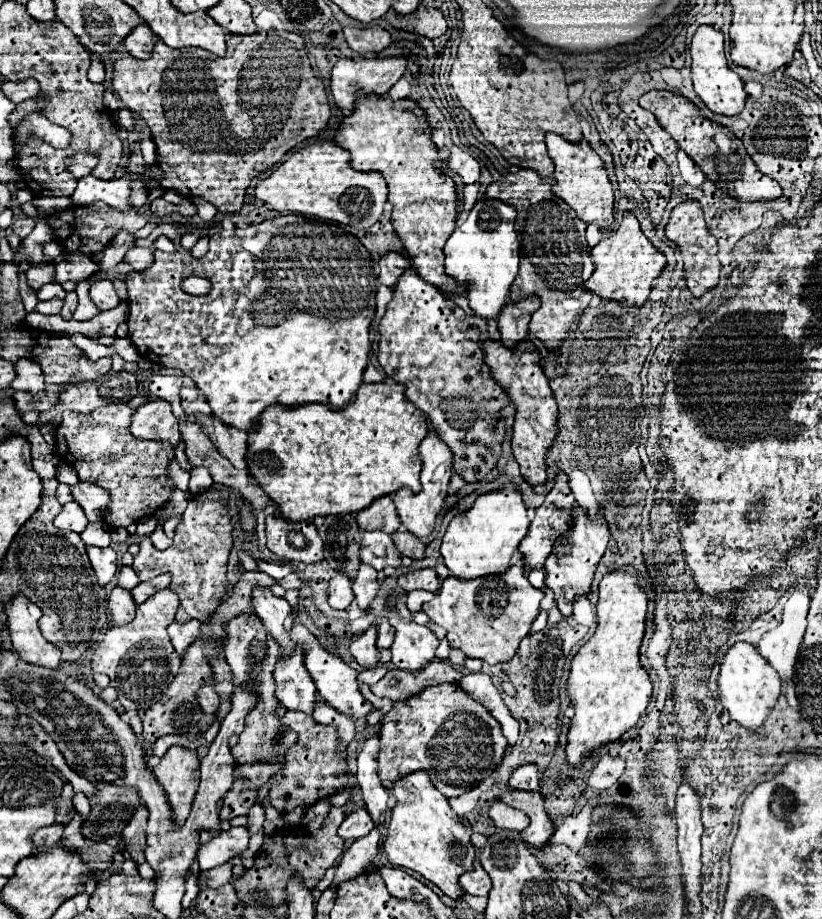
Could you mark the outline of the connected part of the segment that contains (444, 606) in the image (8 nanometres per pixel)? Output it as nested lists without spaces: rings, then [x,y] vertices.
[[[518,562],[498,578],[476,578],[474,582],[458,582],[454,576],[446,578],[434,600],[424,604],[424,612],[432,622],[446,628],[452,648],[462,650],[468,658],[498,664],[514,658],[540,612],[542,598],[544,592],[528,582],[522,562]]]

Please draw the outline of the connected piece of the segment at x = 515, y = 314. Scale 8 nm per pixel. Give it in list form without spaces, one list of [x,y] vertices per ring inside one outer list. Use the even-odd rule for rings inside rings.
[[[530,296],[516,304],[504,306],[502,314],[498,316],[498,330],[502,334],[502,344],[506,348],[516,348],[518,342],[526,340],[530,316],[540,308],[540,300]]]

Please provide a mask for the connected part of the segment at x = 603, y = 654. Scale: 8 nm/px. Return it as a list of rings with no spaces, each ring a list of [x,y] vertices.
[[[622,566],[600,580],[600,600],[596,604],[598,630],[572,660],[572,670],[568,678],[568,696],[576,708],[576,714],[572,718],[570,732],[568,732],[566,756],[568,756],[568,764],[574,768],[578,768],[584,762],[584,758],[590,756],[592,750],[602,748],[606,742],[620,738],[628,728],[634,728],[652,696],[652,680],[640,664],[640,644],[646,630],[648,596],[640,588],[638,580],[640,576],[634,566]]]

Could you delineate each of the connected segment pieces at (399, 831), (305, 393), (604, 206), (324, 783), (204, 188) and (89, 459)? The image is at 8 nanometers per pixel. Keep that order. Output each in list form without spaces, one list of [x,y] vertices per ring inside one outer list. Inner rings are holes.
[[[418,772],[418,774],[408,774],[408,778],[400,778],[398,782],[394,782],[394,788],[390,790],[398,804],[394,806],[392,810],[392,820],[390,820],[390,826],[388,826],[388,838],[384,842],[384,852],[388,856],[388,860],[394,864],[394,866],[400,866],[400,868],[408,868],[408,870],[414,870],[418,874],[422,874],[424,878],[428,878],[432,884],[436,884],[448,898],[452,900],[458,900],[464,890],[460,888],[458,884],[458,878],[472,870],[474,866],[474,846],[470,842],[470,824],[464,822],[460,816],[456,816],[452,810],[450,810],[450,804],[448,800],[434,788],[434,784],[430,782],[430,776]]]
[[[326,222],[326,230],[336,230],[336,254],[332,250],[334,244],[330,242],[330,250],[328,250],[328,240],[324,240],[324,238],[318,238],[318,240],[314,240],[314,238],[302,238],[302,250],[298,250],[298,254],[294,254],[294,256],[286,254],[286,258],[280,258],[280,250],[278,250],[278,254],[268,256],[266,260],[256,260],[250,252],[244,250],[242,238],[238,238],[236,234],[228,234],[228,232],[214,234],[210,238],[210,250],[202,258],[190,256],[190,252],[180,246],[182,230],[178,230],[178,226],[174,226],[174,224],[160,224],[160,226],[156,226],[148,234],[148,238],[144,238],[144,240],[132,240],[132,236],[128,232],[120,232],[114,238],[112,246],[144,246],[144,248],[150,248],[154,244],[154,240],[158,236],[162,236],[162,234],[166,238],[170,238],[174,242],[174,246],[176,246],[174,254],[156,250],[154,252],[154,264],[148,270],[144,270],[144,272],[130,272],[128,274],[128,280],[126,280],[126,286],[128,286],[128,304],[130,304],[130,316],[128,316],[128,328],[130,330],[128,330],[128,336],[130,336],[132,344],[136,346],[136,350],[140,352],[142,358],[150,358],[152,362],[158,362],[158,364],[162,364],[166,368],[180,368],[186,376],[190,376],[196,382],[196,386],[202,392],[202,396],[206,398],[206,402],[210,404],[212,414],[220,422],[224,422],[226,426],[234,426],[238,430],[250,432],[256,426],[258,416],[268,406],[274,406],[274,404],[282,404],[282,406],[288,406],[288,408],[304,406],[304,404],[310,404],[310,402],[330,402],[332,408],[342,408],[342,406],[350,404],[352,398],[356,396],[356,390],[362,384],[362,374],[364,374],[366,362],[368,362],[368,352],[370,352],[368,328],[370,328],[370,322],[374,318],[374,310],[376,308],[366,308],[360,314],[356,314],[354,318],[346,318],[346,322],[342,322],[342,226]],[[190,274],[208,278],[212,282],[212,292],[206,294],[206,296],[190,296],[190,294],[186,294],[180,288],[180,284]]]
[[[546,134],[546,146],[548,154],[556,166],[554,170],[554,186],[552,194],[562,198],[576,214],[582,218],[586,224],[596,224],[600,230],[608,230],[612,224],[612,210],[614,210],[614,192],[612,184],[606,176],[604,162],[600,156],[592,150],[588,142],[580,144],[568,144],[562,136],[558,134]]]
[[[286,712],[280,718],[282,726],[286,726],[286,730],[296,732],[296,744],[288,748],[288,752],[284,754],[282,762],[282,776],[284,780],[278,784],[270,784],[268,788],[268,802],[278,810],[278,812],[290,812],[294,808],[308,808],[312,804],[316,804],[318,800],[340,792],[342,788],[348,786],[348,764],[346,758],[340,756],[340,748],[338,748],[338,730],[330,724],[318,724],[314,722],[312,716],[302,714],[302,712]]]
[[[274,30],[274,32],[258,32],[252,36],[228,36],[228,38],[230,38],[228,50],[226,50],[224,58],[214,58],[210,52],[198,50],[198,48],[170,50],[164,42],[156,44],[150,60],[136,60],[130,54],[122,54],[122,58],[116,60],[116,64],[114,64],[114,68],[116,68],[114,70],[114,92],[120,96],[124,106],[128,110],[138,112],[152,130],[152,140],[156,144],[156,154],[158,154],[156,164],[162,168],[162,184],[160,186],[174,190],[184,198],[206,198],[222,214],[236,214],[236,212],[240,212],[240,208],[244,204],[244,196],[246,196],[246,190],[250,188],[252,178],[264,174],[274,164],[282,162],[284,154],[288,154],[292,148],[296,148],[298,144],[302,144],[308,138],[314,138],[320,130],[324,130],[328,120],[330,120],[330,106],[328,106],[328,96],[326,96],[322,80],[318,80],[312,72],[310,60],[308,60],[306,50],[304,50],[304,38],[302,36],[292,34],[292,32],[276,32]]]
[[[124,402],[106,404],[88,414],[64,412],[64,418],[54,432],[60,460],[72,464],[80,480],[108,490],[110,502],[104,522],[110,528],[126,528],[132,522],[152,516],[168,502],[170,492],[176,488],[176,484],[168,480],[168,464],[176,458],[176,446],[170,442],[134,438],[130,434],[132,414],[134,408]]]

